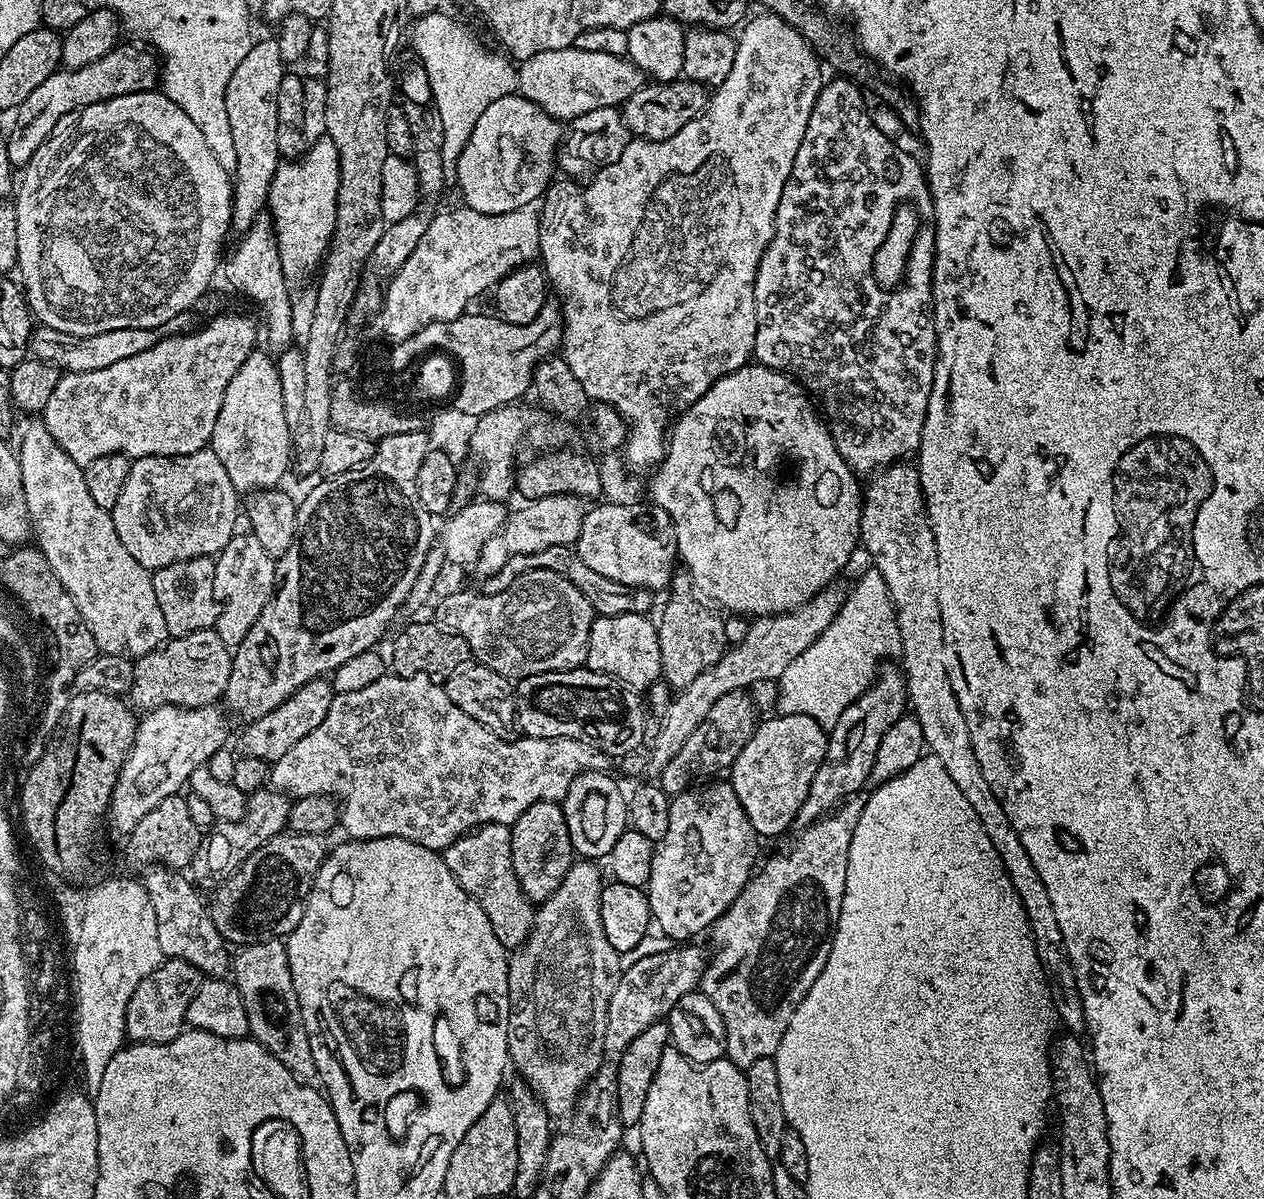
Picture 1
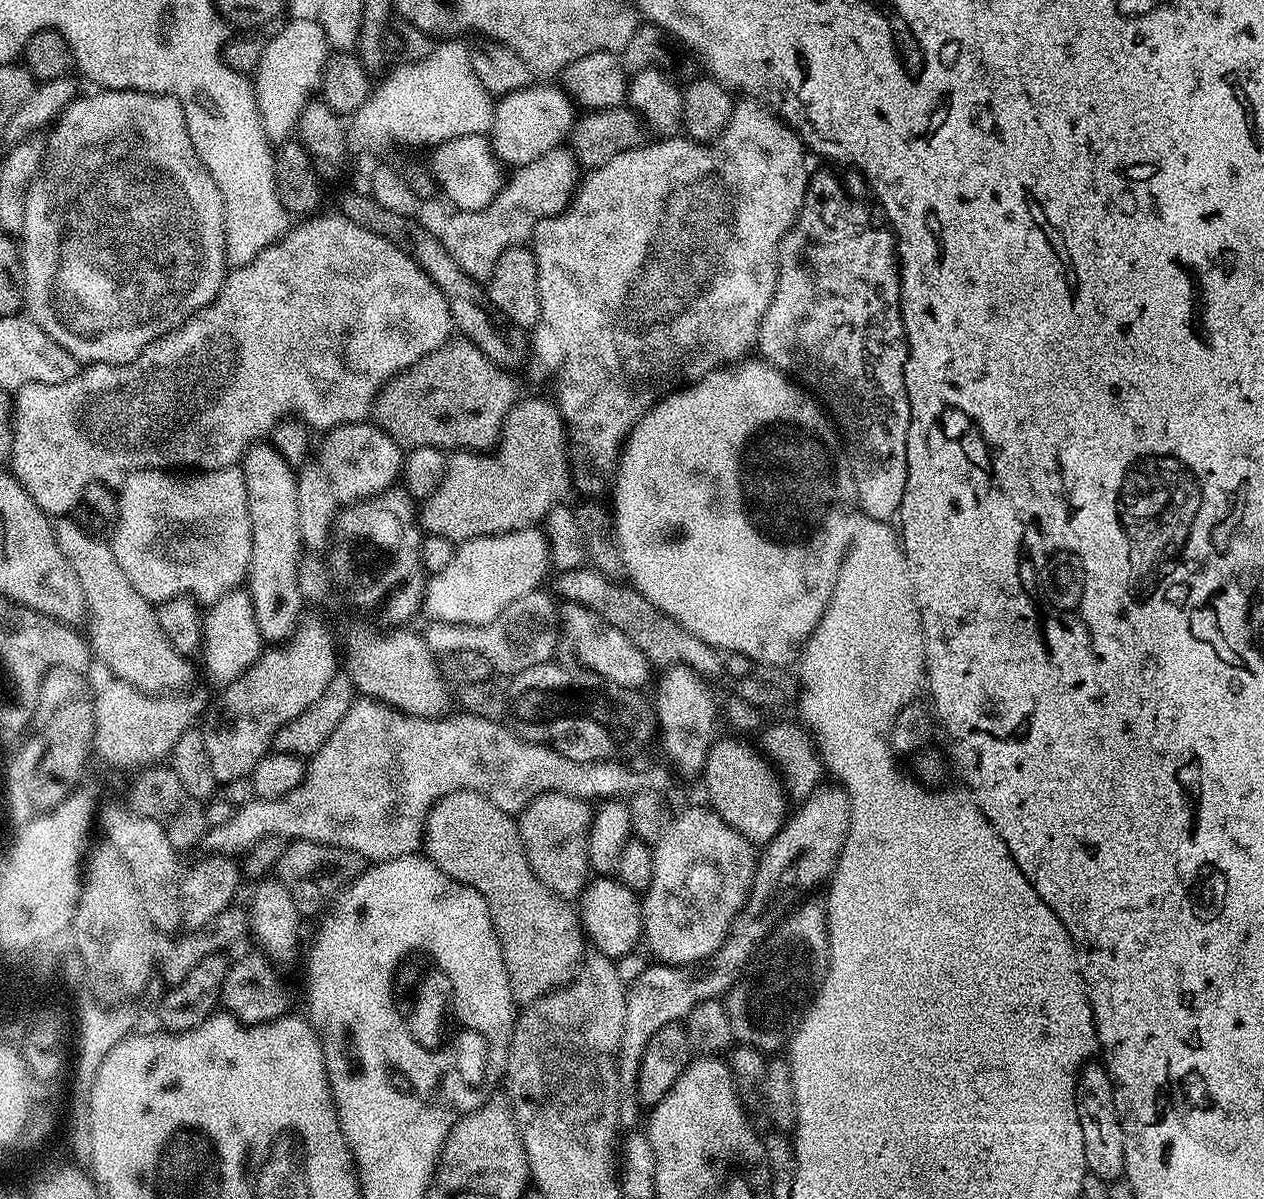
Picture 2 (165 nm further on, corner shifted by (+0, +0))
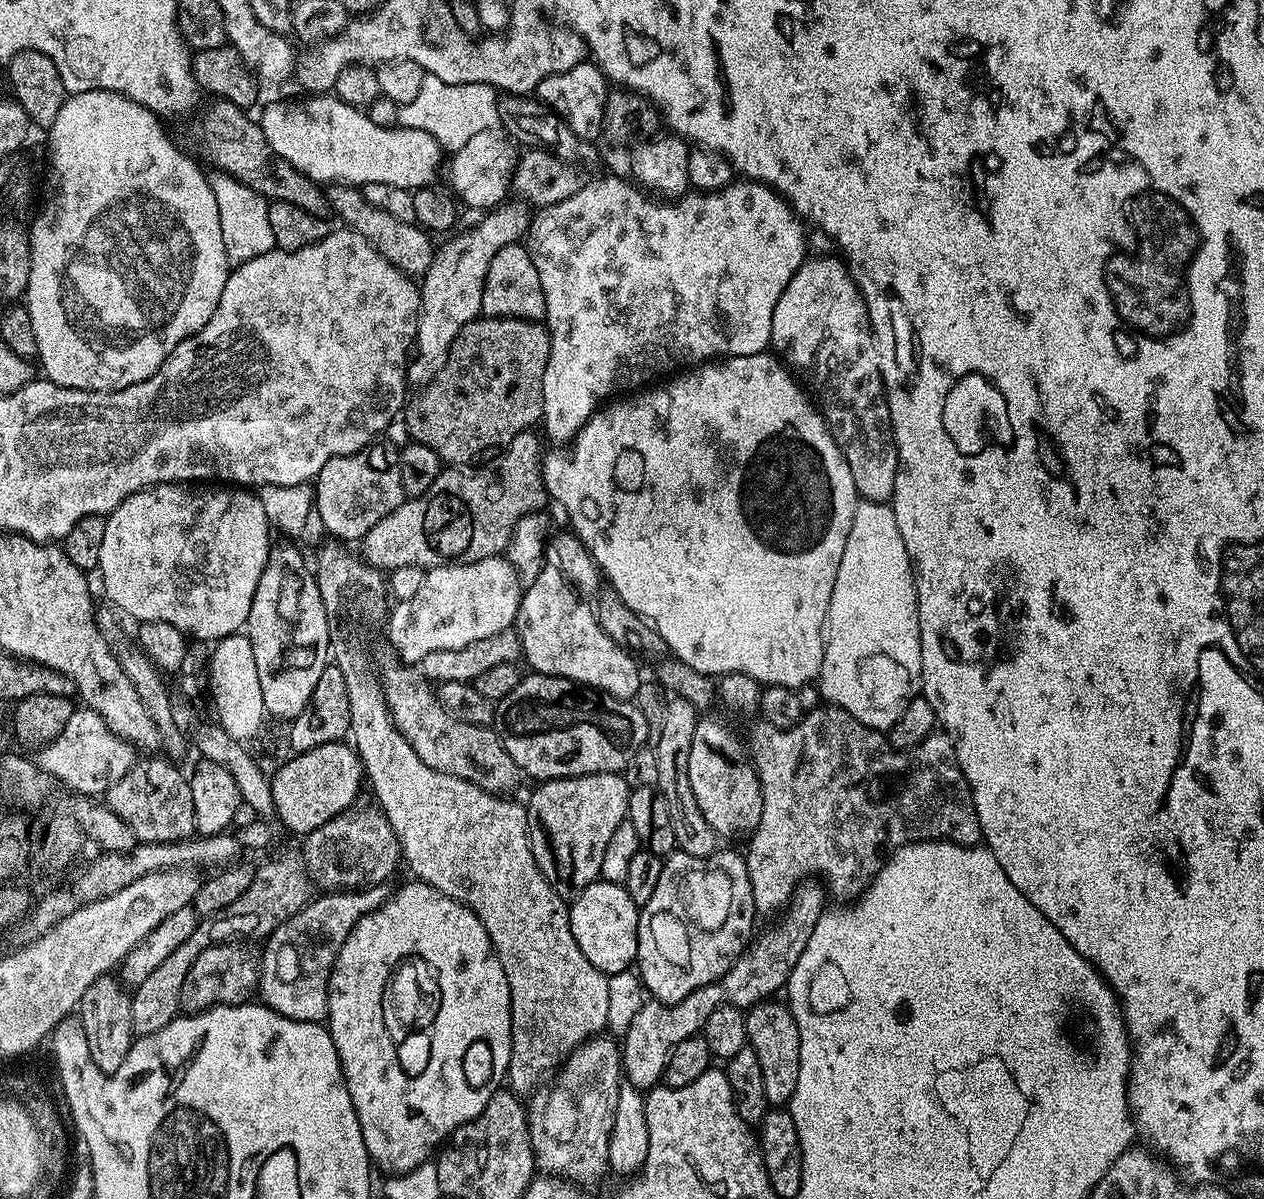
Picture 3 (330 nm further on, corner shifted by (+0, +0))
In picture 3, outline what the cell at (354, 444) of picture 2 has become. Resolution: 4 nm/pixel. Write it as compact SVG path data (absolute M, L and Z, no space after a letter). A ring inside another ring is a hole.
M373 442L354 454L330 458L314 481L314 512L328 536L340 542L363 541L364 535L386 514L390 514L406 497L400 473L397 445Z

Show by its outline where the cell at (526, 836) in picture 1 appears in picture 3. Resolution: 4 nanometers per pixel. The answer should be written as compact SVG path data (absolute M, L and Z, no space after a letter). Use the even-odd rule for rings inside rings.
M599 772L543 781L526 800L532 853L540 873L559 896L575 898L583 888L601 879L606 845L628 814L629 791L621 773Z

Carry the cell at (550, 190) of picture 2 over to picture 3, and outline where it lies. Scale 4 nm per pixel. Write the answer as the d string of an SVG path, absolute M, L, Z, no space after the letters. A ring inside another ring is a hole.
M505 202L491 209L481 215L484 217L469 232L461 236L453 235L448 238L453 240L435 249L428 271L423 273L418 284L420 313L414 337L414 359L408 366L408 382L413 389L421 389L435 378L438 370L442 370L462 326L481 315L482 290L486 282L486 270L490 270L490 258L494 258L502 246L517 243L527 233L529 209L523 203L515 203Z

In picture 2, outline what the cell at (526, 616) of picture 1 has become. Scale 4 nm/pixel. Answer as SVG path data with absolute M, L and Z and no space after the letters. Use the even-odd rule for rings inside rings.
M544 590L525 594L518 598L518 602L510 602L498 618L485 624L451 624L433 620L427 625L428 629L423 629L422 635L426 646L434 654L474 650L490 661L497 673L515 674L530 670L530 666L549 663L555 657L552 655L558 652L558 604L549 596Z

